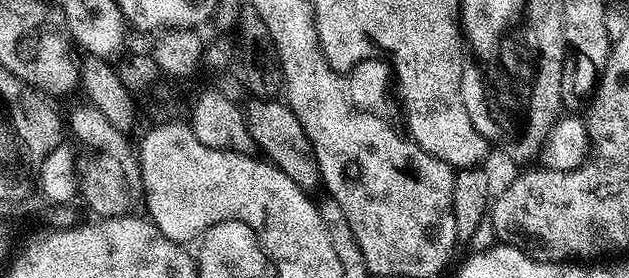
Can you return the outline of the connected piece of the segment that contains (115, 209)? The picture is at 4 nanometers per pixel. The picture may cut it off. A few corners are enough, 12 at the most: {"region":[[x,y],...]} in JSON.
{"region":[[92,105],[68,118],[97,156],[80,196],[98,218],[142,212],[138,150]]}

